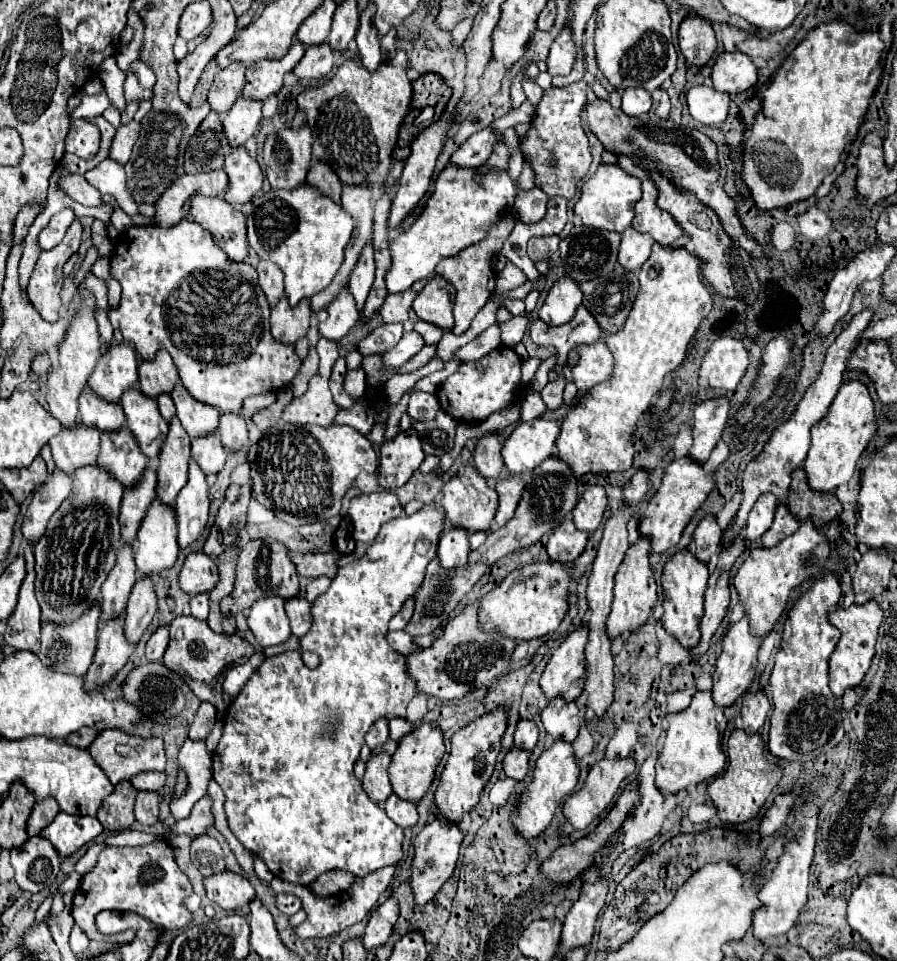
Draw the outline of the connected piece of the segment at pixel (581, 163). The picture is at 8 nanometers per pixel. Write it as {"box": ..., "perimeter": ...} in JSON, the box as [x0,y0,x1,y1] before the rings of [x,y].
{"box":[518,82,592,200],"perimeter":[[[576,82],[566,88],[544,90],[544,96],[536,106],[536,116],[530,122],[530,130],[518,144],[522,158],[534,172],[534,184],[550,198],[562,196],[570,200],[578,192],[578,184],[586,178],[592,162],[588,138],[582,128],[582,110],[588,100],[584,86],[584,82]]]}

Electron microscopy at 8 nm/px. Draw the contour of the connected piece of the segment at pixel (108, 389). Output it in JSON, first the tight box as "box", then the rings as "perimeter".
{"box":[88,342,138,402],"perimeter":[[[110,342],[88,378],[90,388],[108,402],[118,402],[126,388],[136,386],[138,356],[130,342]]]}

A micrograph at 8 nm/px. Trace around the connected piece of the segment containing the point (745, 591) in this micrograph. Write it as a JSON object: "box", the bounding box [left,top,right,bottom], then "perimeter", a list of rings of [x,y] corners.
{"box":[734,520,830,638],"perimeter":[[[804,520],[800,528],[774,548],[752,548],[738,574],[734,576],[734,588],[742,602],[744,614],[750,620],[750,634],[756,638],[768,636],[774,628],[778,616],[786,608],[790,592],[808,578],[820,576],[824,572],[824,562],[828,560],[830,546],[826,536],[814,528],[812,520]]]}

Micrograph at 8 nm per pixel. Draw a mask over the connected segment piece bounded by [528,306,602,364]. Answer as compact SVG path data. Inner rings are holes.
M578 306L576 316L568 324L564 324L560 328L550 328L546 338L534 338L534 322L530 324L528 330L530 330L530 338L534 344L556 346L558 360L562 360L562 364L564 364L568 352L572 352L574 348L578 348L582 344L594 344L602 334L600 326L596 324L596 320L590 316L590 312L584 306Z

